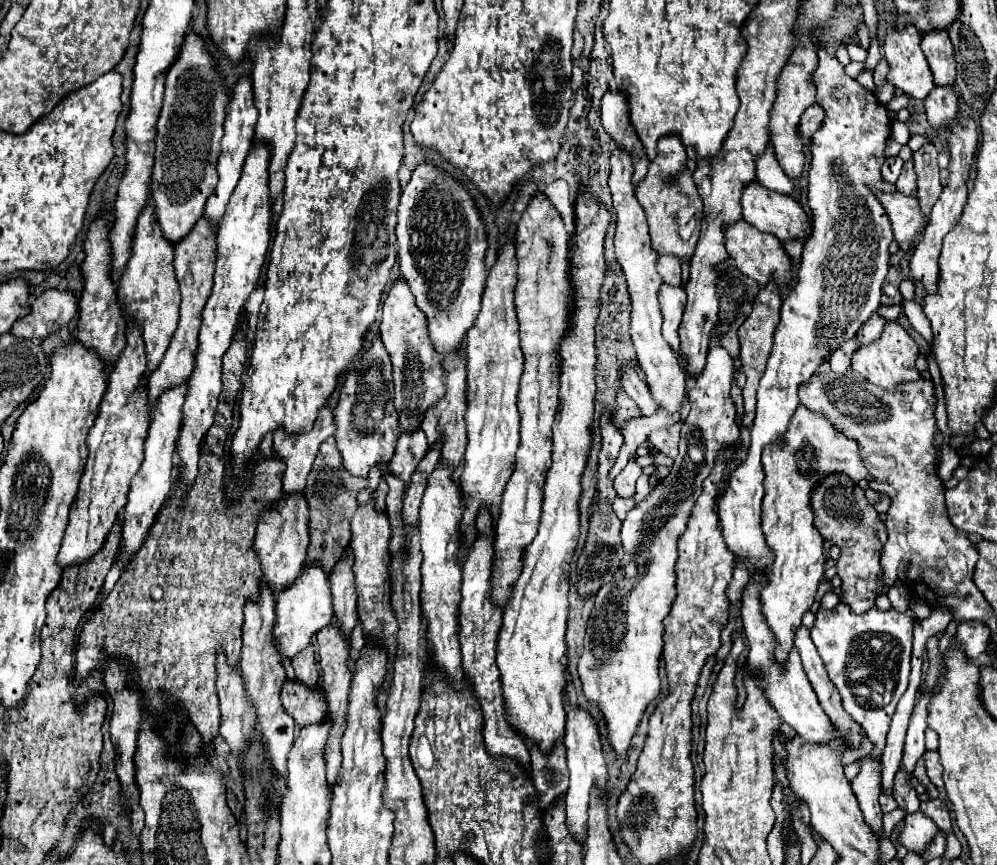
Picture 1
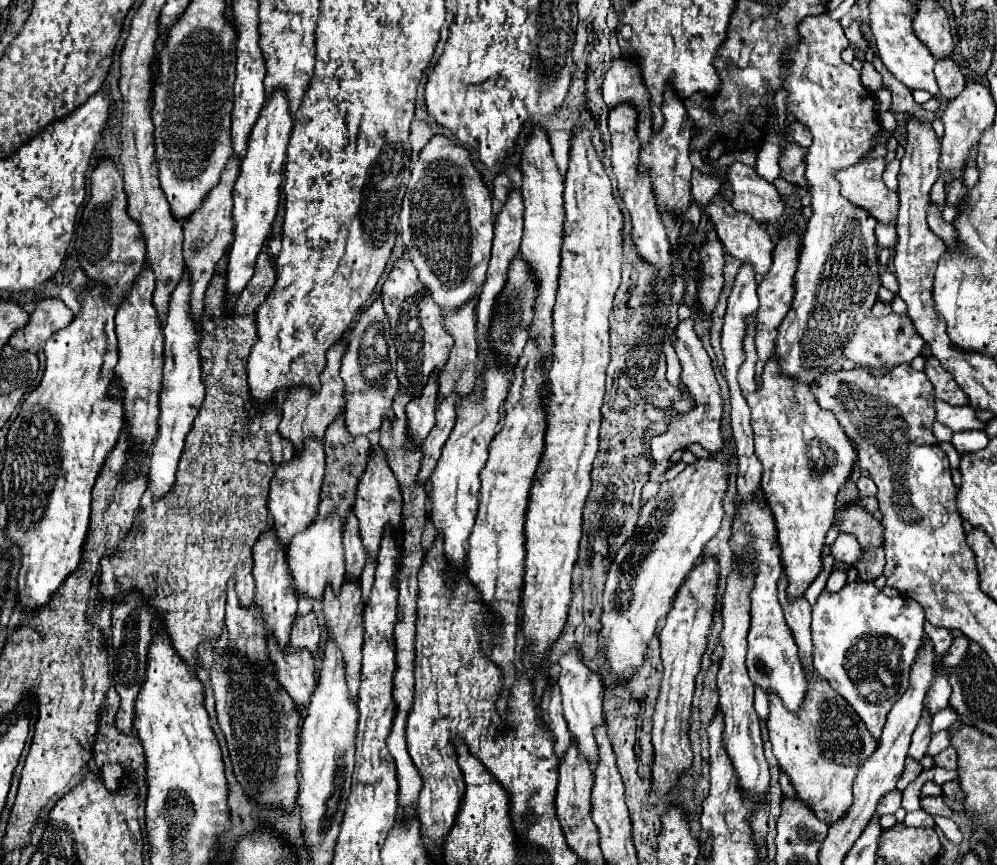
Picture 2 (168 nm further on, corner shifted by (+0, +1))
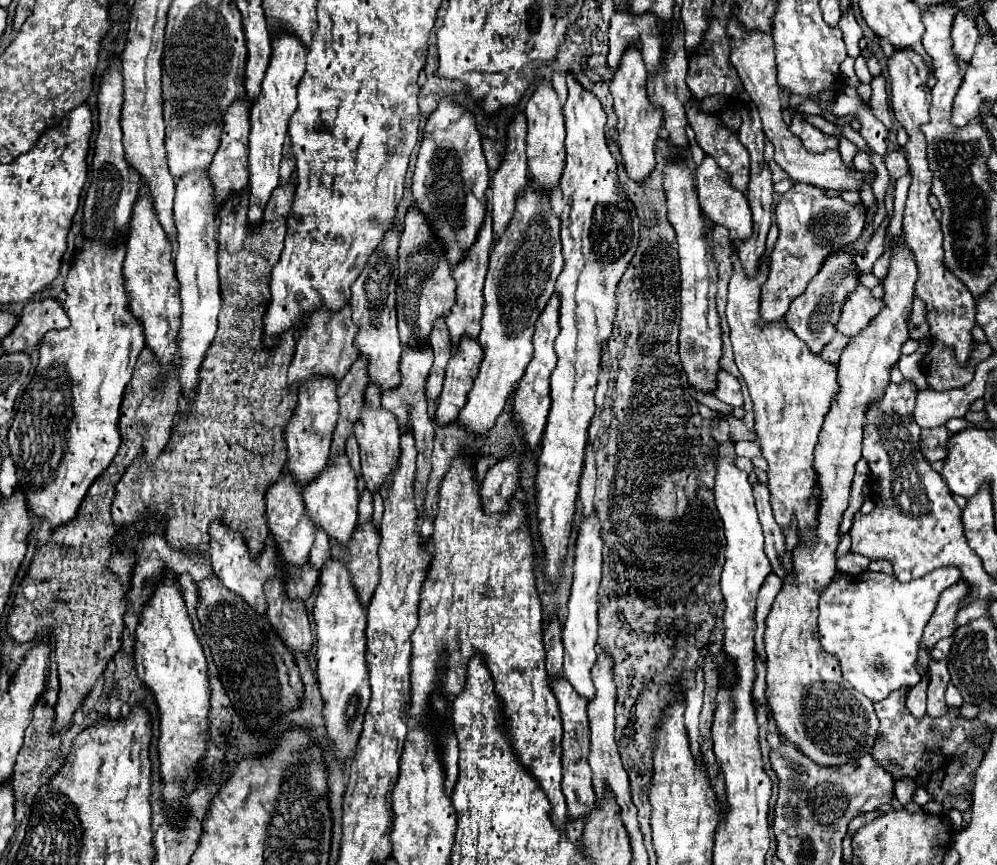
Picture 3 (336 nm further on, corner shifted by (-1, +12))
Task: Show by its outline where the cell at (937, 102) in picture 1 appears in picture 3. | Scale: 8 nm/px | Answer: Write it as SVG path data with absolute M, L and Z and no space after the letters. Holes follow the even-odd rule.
M959 11L953 21L953 51L961 61L969 61L973 57L975 43L979 39L979 27L973 17L967 15L967 11Z

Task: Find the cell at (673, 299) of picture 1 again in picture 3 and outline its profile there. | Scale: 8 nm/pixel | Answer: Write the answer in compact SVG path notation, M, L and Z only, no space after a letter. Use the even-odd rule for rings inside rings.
M719 371L719 377L717 377L715 397L723 402L728 402L733 407L743 407L745 401L739 379L729 373L723 373L723 371Z

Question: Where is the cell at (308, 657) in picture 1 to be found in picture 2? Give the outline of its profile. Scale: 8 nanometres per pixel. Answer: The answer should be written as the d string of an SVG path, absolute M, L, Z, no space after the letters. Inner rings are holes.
M310 612L308 616L304 616L292 624L292 634L290 634L290 646L292 648L296 648L296 650L304 648L312 656L316 656L318 654L318 642L320 642L320 626L318 626L314 612Z

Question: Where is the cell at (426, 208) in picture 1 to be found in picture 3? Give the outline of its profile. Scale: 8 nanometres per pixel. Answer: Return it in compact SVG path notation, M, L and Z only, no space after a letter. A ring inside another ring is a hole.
M441 99L423 127L421 149L413 175L413 205L421 205L435 233L449 249L449 261L457 263L477 239L487 213L485 191L489 187L487 161L475 117L451 99Z

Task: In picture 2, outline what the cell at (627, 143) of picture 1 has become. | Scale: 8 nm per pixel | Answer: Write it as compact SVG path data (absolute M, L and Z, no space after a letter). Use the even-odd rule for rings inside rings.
M622 56L612 60L612 66L606 72L602 82L602 96L610 110L624 102L634 106L634 110L638 112L636 132L640 138L640 146L648 146L652 138L648 92L640 80L640 70L636 68L636 64L630 60L624 60Z

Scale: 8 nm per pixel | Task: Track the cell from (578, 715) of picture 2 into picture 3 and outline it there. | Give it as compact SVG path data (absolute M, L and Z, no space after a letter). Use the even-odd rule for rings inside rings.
M595 513L587 515L579 523L579 535L575 541L575 563L573 563L573 585L571 585L571 597L569 597L569 613L563 625L563 645L565 645L565 665L563 665L563 677L573 685L577 693L591 699L595 693L593 681L591 681L591 667L595 665L597 653L597 591L601 583L601 523Z

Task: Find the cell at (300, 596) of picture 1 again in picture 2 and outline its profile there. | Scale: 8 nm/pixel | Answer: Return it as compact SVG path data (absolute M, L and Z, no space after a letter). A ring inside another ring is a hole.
M330 516L328 520L316 518L308 532L302 532L300 536L296 536L296 540L292 540L286 558L298 596L310 598L312 602L320 602L326 586L332 586L334 594L340 594L340 586L344 582L344 550L340 520L336 520L336 516Z

